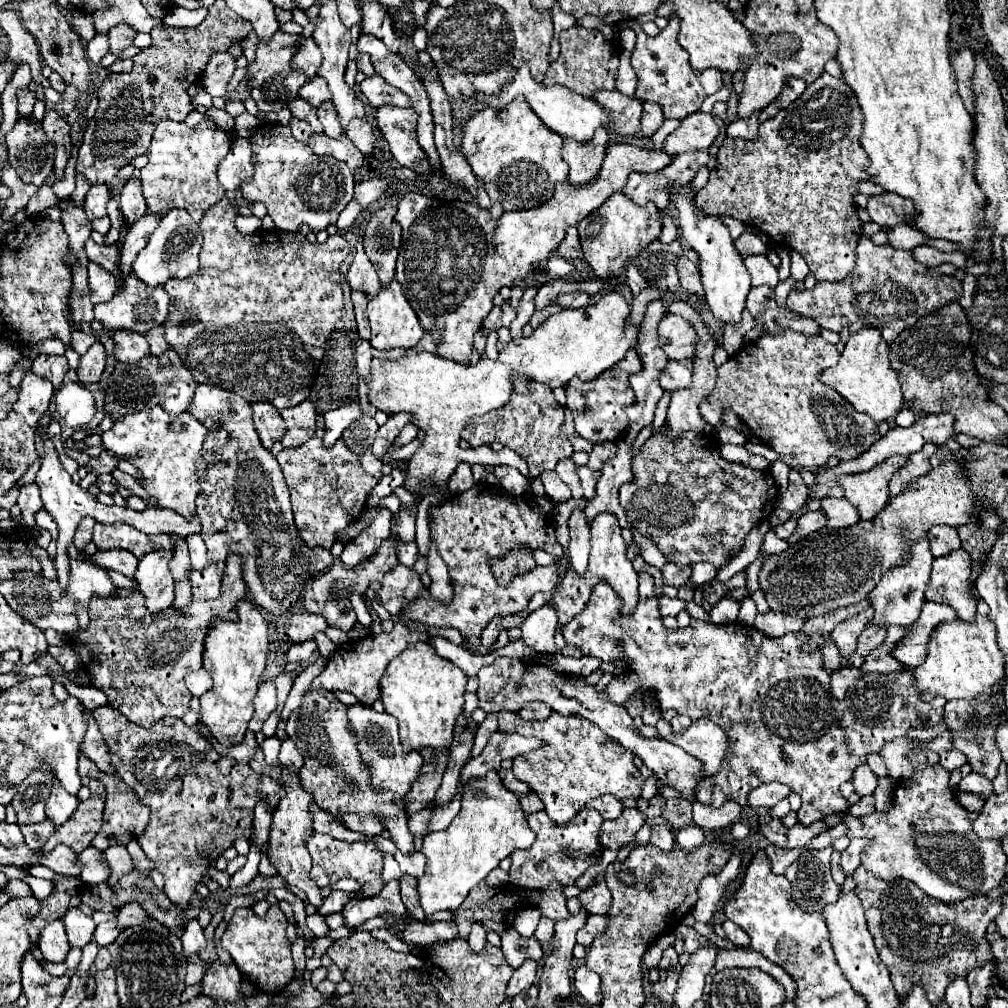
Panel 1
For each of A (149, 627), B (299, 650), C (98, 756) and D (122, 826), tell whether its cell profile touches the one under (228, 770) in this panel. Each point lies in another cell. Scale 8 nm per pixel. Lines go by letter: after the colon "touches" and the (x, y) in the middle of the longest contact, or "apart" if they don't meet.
A: touches (137, 724)
B: apart
C: touches (104, 742)
D: touches (137, 799)

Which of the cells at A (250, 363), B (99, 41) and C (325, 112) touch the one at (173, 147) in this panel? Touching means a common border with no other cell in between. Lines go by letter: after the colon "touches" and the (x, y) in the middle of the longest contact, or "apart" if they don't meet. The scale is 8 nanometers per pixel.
A: touches (210, 207)
B: apart
C: apart

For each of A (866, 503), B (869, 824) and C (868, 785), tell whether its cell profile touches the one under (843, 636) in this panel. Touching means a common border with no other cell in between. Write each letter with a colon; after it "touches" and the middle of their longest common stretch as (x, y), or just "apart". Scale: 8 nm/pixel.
A: apart
B: apart
C: apart

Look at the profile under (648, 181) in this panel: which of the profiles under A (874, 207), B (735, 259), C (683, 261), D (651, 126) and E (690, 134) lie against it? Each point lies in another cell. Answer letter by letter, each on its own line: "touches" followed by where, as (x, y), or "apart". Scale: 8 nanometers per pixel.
A: apart
B: touches (671, 191)
C: apart
D: apart
E: touches (691, 149)

